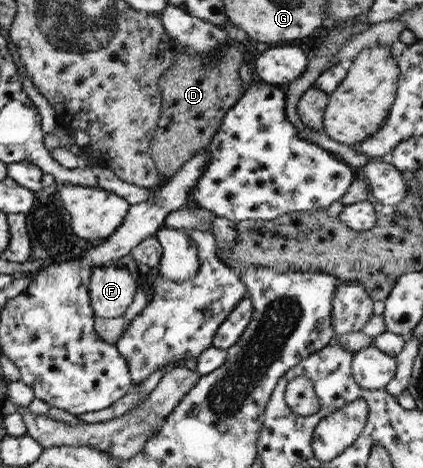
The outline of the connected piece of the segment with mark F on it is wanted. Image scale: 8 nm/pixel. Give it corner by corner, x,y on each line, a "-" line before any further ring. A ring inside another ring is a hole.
114,265
96,268
90,285
91,305
95,317
117,318
128,309
136,293
130,272

